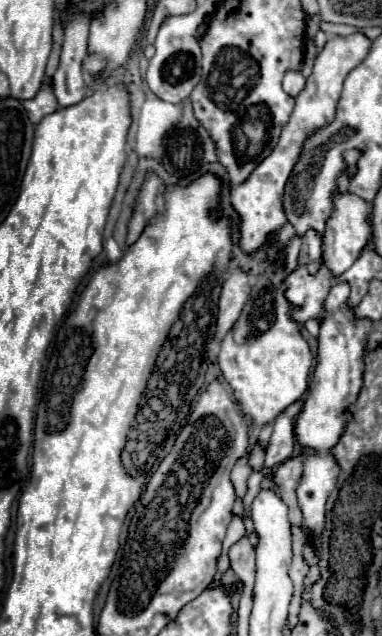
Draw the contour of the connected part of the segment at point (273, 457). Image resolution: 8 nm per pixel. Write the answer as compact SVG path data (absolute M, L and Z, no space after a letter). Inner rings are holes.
M304 399L294 401L274 423L274 433L270 439L270 445L266 449L266 457L264 457L264 467L274 469L276 465L280 465L282 461L286 461L292 451L294 451L294 419L300 415L304 407Z

